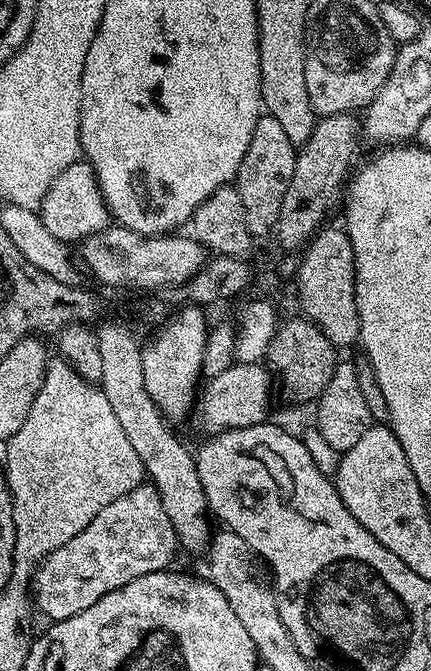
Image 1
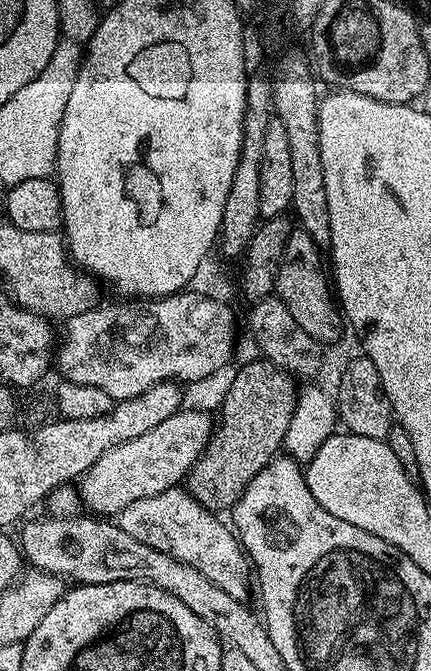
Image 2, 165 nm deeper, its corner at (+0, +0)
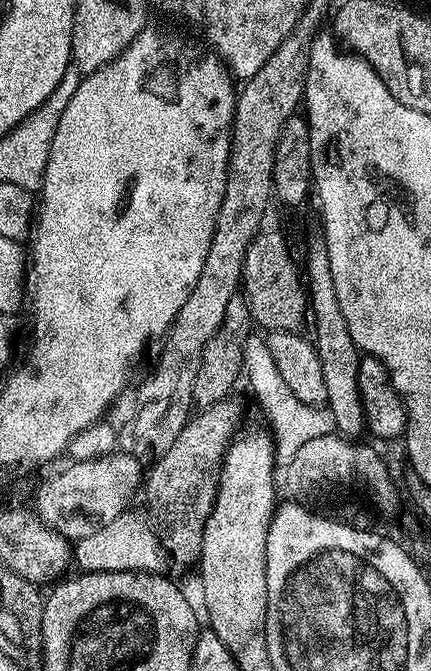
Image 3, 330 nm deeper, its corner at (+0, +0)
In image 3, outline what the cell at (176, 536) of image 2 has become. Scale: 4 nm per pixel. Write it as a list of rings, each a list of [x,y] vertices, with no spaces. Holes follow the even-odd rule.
[[[126,510],[110,526],[102,526],[98,534],[90,534],[90,538],[82,538],[74,544],[74,564],[81,573],[86,572],[155,572],[159,573],[160,556],[162,557],[162,544],[154,531],[153,525],[147,519],[143,520],[138,513],[133,510]]]

